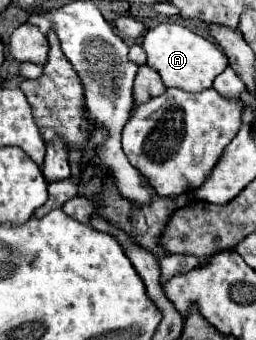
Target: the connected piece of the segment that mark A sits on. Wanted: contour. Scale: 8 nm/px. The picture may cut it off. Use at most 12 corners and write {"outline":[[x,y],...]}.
{"outline":[[175,22],[149,30],[147,66],[167,88],[211,88],[217,44]]}

